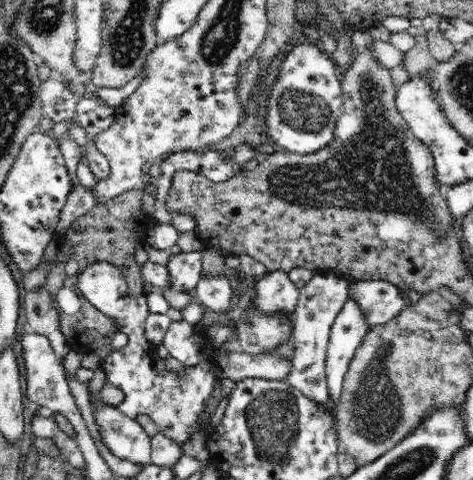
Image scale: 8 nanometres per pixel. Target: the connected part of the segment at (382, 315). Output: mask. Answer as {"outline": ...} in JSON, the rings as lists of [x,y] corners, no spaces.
{"outline":[[[355,281],[349,286],[351,299],[359,303],[363,319],[372,329],[396,318],[405,307],[398,287],[386,281]]]}

